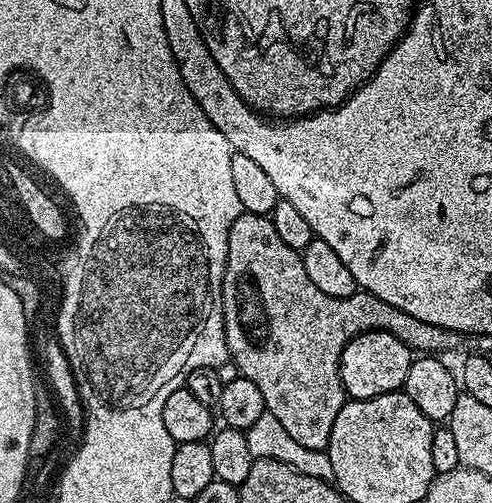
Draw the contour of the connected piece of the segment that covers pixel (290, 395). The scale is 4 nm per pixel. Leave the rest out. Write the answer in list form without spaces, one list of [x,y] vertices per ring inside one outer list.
[[[243,211],[239,219],[231,223],[221,298],[227,347],[240,376],[251,379],[251,383],[259,387],[266,413],[279,419],[287,435],[291,435],[295,443],[312,449],[328,450],[335,415],[345,406],[347,394],[341,382],[341,356],[343,347],[347,347],[351,339],[371,331],[387,331],[417,355],[446,355],[467,341],[464,333],[435,327],[435,323],[423,323],[423,319],[415,319],[415,315],[407,315],[407,311],[399,311],[399,307],[383,303],[383,299],[370,293],[358,291],[349,297],[336,297],[319,291],[319,287],[311,283],[307,267],[303,267],[301,253],[287,247],[275,232],[272,220],[259,213]]]

